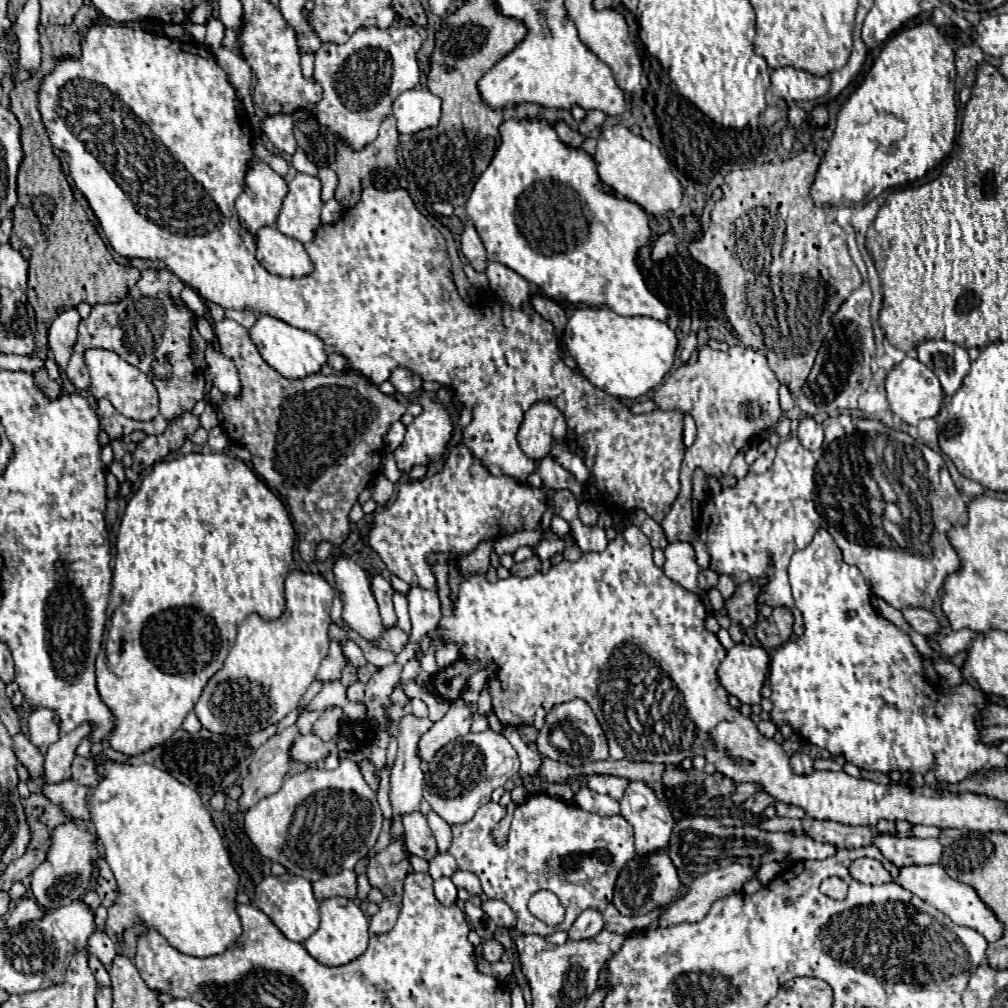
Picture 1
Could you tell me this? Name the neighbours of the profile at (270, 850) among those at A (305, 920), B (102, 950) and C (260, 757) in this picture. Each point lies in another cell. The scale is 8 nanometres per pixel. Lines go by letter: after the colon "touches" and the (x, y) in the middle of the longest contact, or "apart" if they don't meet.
A: touches (299, 876)
B: apart
C: touches (269, 794)

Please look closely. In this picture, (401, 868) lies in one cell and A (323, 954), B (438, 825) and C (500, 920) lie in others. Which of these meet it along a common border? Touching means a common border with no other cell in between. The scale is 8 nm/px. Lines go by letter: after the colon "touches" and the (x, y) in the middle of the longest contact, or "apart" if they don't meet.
A: touches (367, 927)
B: apart
C: apart

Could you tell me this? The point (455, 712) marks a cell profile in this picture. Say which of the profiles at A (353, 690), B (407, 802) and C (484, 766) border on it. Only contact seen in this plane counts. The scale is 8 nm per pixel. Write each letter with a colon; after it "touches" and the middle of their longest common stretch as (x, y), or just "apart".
A: apart
B: touches (419, 740)
C: touches (446, 744)

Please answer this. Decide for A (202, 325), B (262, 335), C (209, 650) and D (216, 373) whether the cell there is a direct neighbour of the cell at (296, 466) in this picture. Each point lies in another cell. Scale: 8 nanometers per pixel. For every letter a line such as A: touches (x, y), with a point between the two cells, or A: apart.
A: touches (214, 334)
B: touches (272, 366)
C: touches (272, 491)
D: touches (235, 369)

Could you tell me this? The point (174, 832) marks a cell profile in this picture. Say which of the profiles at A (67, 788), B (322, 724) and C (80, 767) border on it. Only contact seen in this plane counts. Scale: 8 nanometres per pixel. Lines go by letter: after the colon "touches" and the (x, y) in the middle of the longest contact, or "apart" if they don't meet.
A: touches (87, 805)
B: apart
C: touches (99, 773)

